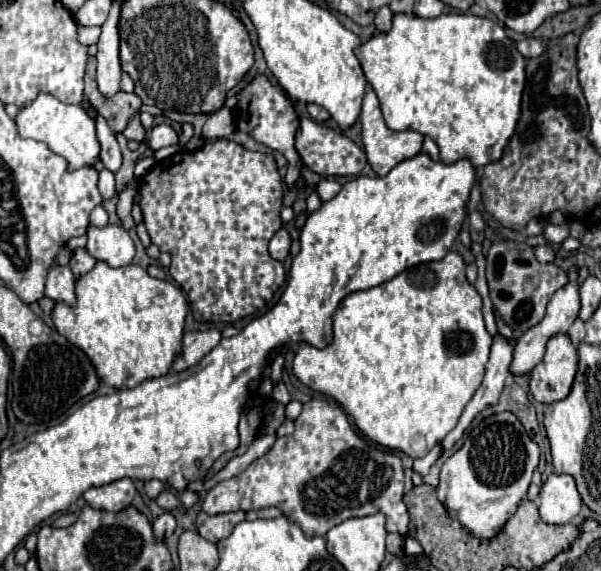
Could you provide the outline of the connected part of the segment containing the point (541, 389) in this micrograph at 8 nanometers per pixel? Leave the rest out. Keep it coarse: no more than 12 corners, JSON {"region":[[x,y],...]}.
{"region":[[569,336],[549,340],[531,372],[531,394],[553,404],[571,392],[577,350]]}

